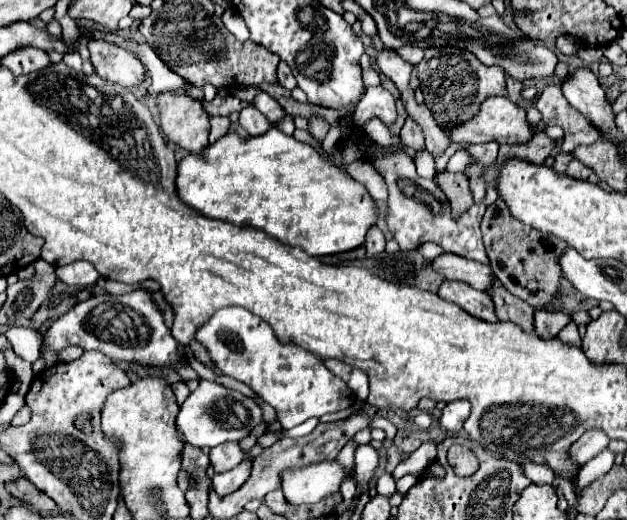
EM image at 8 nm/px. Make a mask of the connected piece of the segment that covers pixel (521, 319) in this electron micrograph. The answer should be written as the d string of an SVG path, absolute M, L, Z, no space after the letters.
M496 279L494 287L490 289L490 297L494 299L496 305L496 317L500 321L510 321L516 323L522 331L526 333L534 333L532 327L532 315L534 315L534 307L524 303L522 299L516 299L512 293L508 293Z

